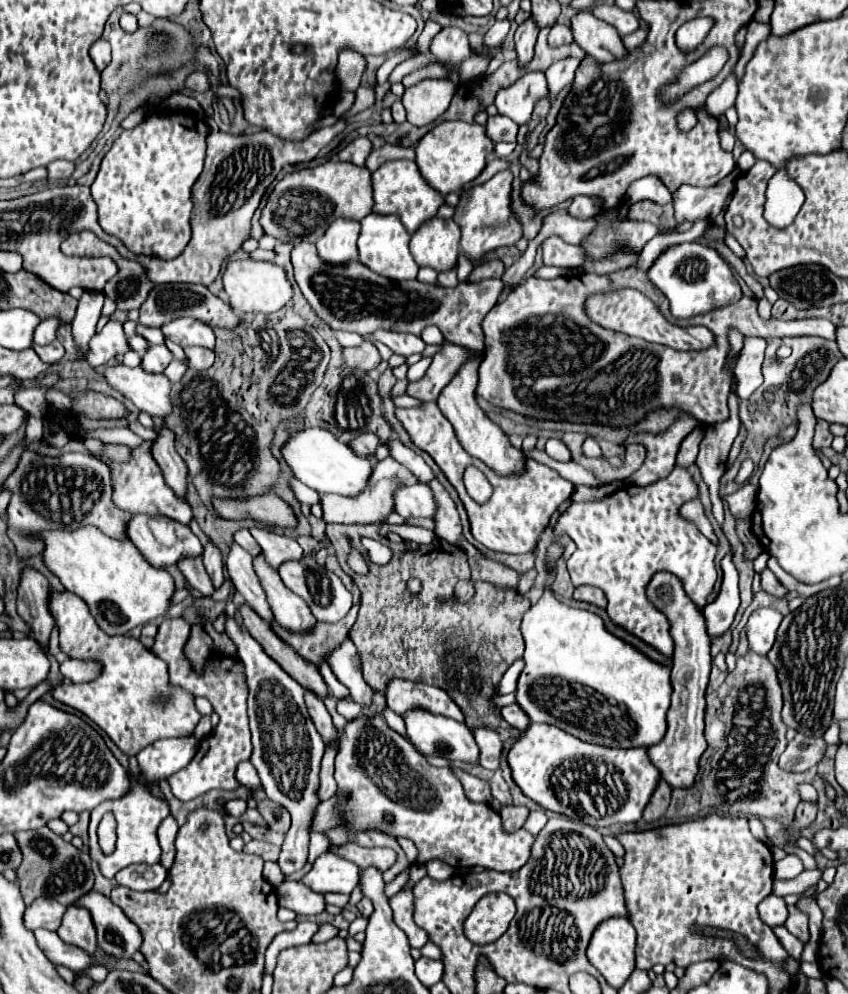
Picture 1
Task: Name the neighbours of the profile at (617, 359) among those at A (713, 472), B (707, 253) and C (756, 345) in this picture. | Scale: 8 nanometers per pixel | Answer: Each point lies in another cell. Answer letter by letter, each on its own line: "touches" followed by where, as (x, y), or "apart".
A: touches (715, 423)
B: touches (688, 317)
C: touches (755, 336)

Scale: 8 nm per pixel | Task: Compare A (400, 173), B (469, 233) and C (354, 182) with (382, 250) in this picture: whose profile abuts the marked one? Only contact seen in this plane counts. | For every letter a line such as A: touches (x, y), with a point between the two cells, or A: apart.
A: touches (397, 217)
B: apart
C: touches (365, 216)

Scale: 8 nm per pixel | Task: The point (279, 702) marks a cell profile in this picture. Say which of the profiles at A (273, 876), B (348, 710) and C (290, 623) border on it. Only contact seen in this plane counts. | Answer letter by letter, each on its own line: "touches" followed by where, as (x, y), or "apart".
A: touches (279, 867)
B: apart
C: apart

